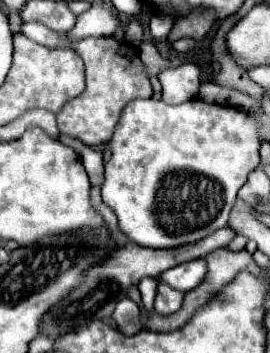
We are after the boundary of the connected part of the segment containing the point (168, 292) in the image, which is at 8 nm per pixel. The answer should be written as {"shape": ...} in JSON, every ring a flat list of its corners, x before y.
{"shape":[[158,283,158,293,156,293,156,301,154,301,154,309,160,313,160,315,170,315,170,313,176,313,176,309,180,309,184,301,184,293,164,285,164,283]]}

